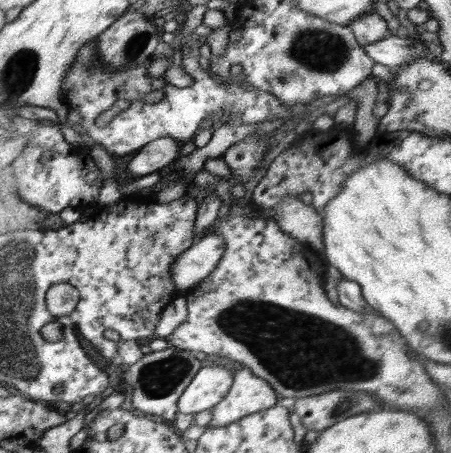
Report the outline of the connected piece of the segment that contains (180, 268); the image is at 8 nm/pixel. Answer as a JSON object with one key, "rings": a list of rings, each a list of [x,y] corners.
{"rings":[[[208,233],[195,240],[187,250],[173,261],[170,280],[175,291],[184,295],[213,273],[223,258],[225,240],[223,236]]]}

